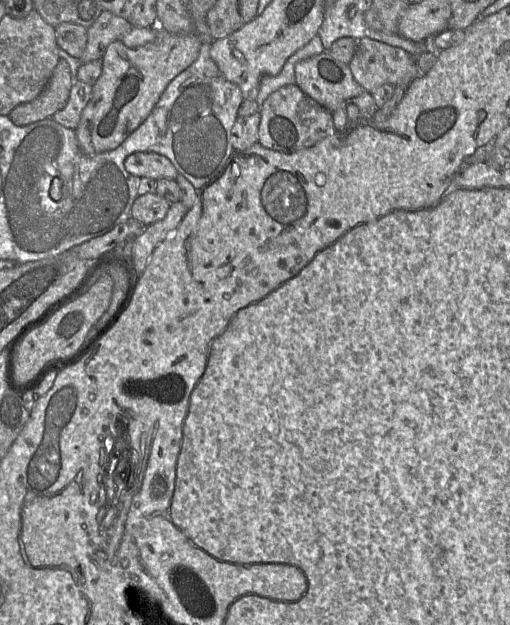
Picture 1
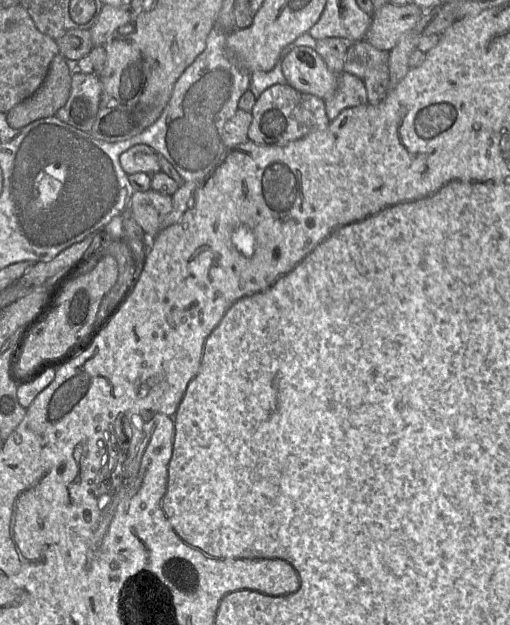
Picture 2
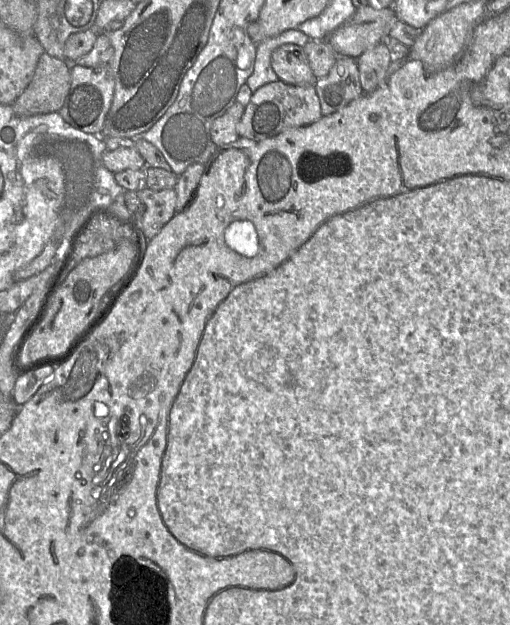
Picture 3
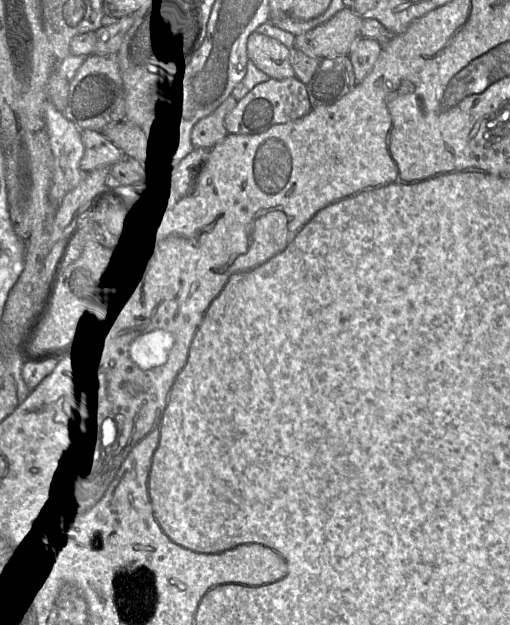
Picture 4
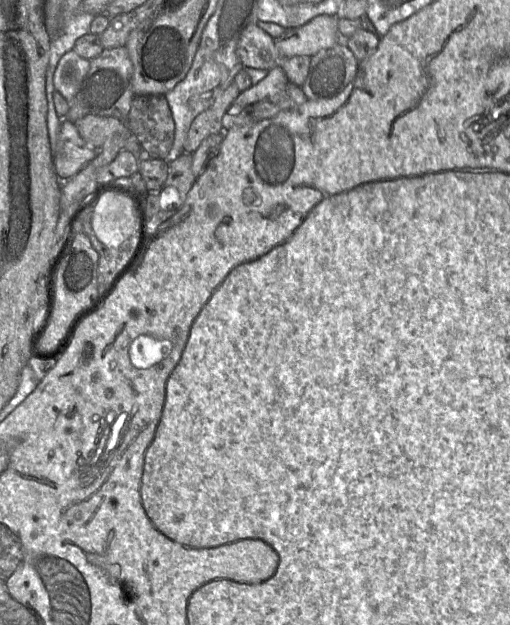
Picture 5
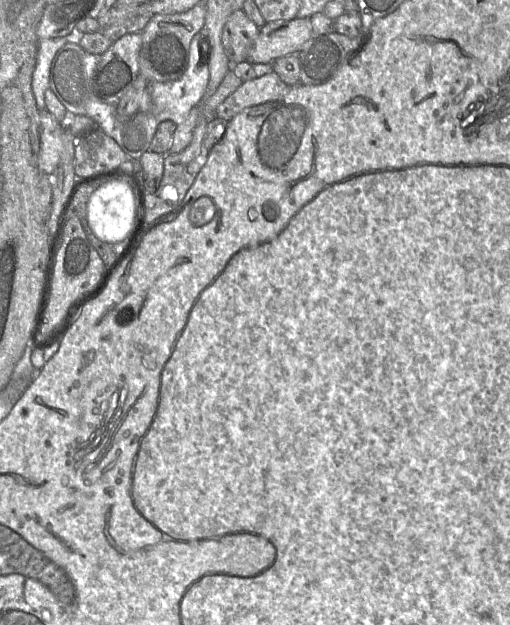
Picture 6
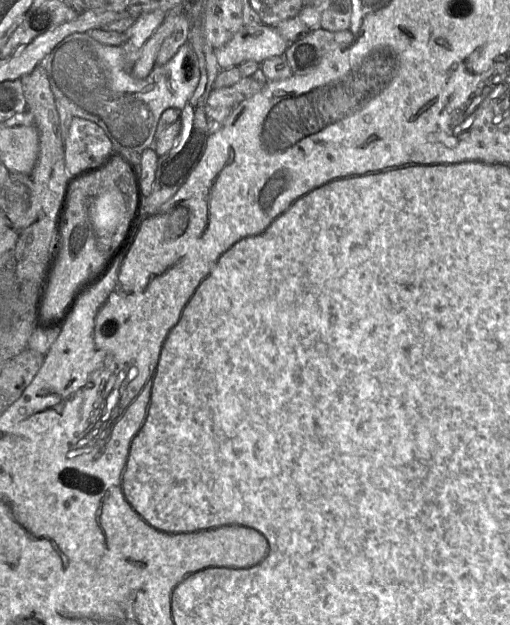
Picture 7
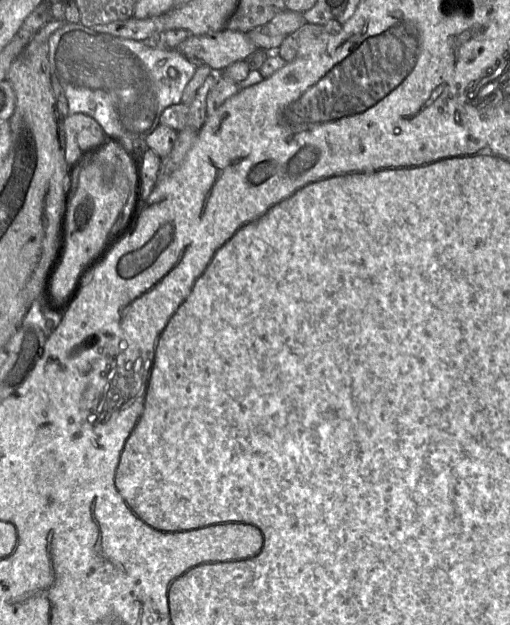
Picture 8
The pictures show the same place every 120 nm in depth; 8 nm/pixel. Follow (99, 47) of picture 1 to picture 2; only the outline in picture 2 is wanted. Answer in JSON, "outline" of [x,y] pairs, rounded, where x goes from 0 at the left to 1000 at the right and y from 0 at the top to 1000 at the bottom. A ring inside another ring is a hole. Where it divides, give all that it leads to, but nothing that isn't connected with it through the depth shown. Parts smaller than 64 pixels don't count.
{"outline":[[[204,6],[184,42],[175,48],[184,74],[204,74],[229,46],[261,34],[255,14]]]}

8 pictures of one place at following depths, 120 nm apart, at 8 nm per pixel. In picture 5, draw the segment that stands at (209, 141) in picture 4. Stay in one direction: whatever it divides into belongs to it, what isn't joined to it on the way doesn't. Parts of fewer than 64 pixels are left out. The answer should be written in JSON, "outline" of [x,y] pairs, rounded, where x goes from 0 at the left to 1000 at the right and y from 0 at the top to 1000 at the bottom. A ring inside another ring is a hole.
{"outline":[[[453,133],[416,170],[378,192],[361,229],[363,245],[378,246],[408,218],[437,211],[435,189],[469,149],[463,133]]]}

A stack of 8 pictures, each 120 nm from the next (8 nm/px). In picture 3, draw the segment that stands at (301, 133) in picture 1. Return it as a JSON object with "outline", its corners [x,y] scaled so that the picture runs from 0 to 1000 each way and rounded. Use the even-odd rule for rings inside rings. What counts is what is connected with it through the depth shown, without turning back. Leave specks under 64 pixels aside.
{"outline":[[[551,128],[524,133],[496,147],[473,192],[465,198],[469,219],[510,226],[551,211],[610,200],[633,187],[616,136],[578,138]]]}

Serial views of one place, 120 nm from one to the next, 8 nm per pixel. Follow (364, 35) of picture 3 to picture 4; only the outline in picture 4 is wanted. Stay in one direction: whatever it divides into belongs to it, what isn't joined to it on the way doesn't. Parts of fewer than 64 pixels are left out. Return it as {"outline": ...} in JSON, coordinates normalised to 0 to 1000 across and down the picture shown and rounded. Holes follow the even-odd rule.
{"outline":[[[676,11],[643,34],[580,56],[573,78],[625,94],[682,88],[708,59],[712,30],[690,13]]]}

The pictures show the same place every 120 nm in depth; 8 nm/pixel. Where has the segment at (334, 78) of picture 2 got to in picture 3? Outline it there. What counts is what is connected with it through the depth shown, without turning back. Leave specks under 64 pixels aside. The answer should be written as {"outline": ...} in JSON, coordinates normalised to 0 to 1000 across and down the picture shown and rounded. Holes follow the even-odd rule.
{"outline":[[[557,70],[541,77],[531,86],[531,106],[547,128],[569,136],[618,136],[622,130],[594,74]]]}

